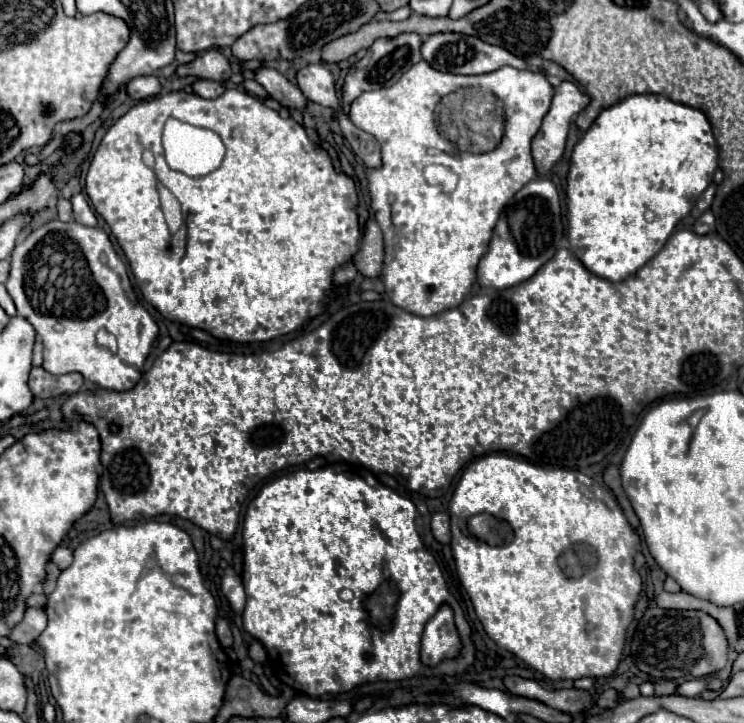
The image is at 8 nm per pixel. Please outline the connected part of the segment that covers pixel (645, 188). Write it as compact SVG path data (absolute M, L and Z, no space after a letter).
M653 93L631 95L603 109L571 155L571 169L567 175L571 251L591 273L603 279L623 281L635 275L639 267L663 249L677 223L689 215L697 199L711 185L715 169L717 143L707 117L699 109Z

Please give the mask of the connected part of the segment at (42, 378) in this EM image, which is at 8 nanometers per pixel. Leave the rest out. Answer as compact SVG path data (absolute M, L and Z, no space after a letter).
M33 367L29 373L29 389L35 397L47 399L63 393L77 393L83 385L83 377L79 373L69 375L51 375L43 367Z

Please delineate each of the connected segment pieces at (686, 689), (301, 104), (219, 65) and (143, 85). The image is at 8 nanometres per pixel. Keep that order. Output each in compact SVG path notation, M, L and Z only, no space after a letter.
M693 679L693 681L683 681L681 685L677 685L677 693L681 695L689 695L689 697L697 697L699 691L703 689L703 681L701 679Z
M259 67L255 71L255 81L261 83L269 95L281 103L285 103L285 107L293 107L293 109L305 109L307 99L303 97L303 93L299 91L297 85L289 83L285 75L281 75L279 71L271 69L271 67Z
M209 49L199 53L193 61L177 65L177 75L179 77L195 75L197 79L211 79L211 81L225 83L231 79L233 73L229 61L217 49Z
M145 75L145 77L135 77L127 83L127 95L135 101L141 101L141 99L147 99L147 97L153 97L161 91L161 85L159 85L159 79L157 77L151 77L151 75Z

